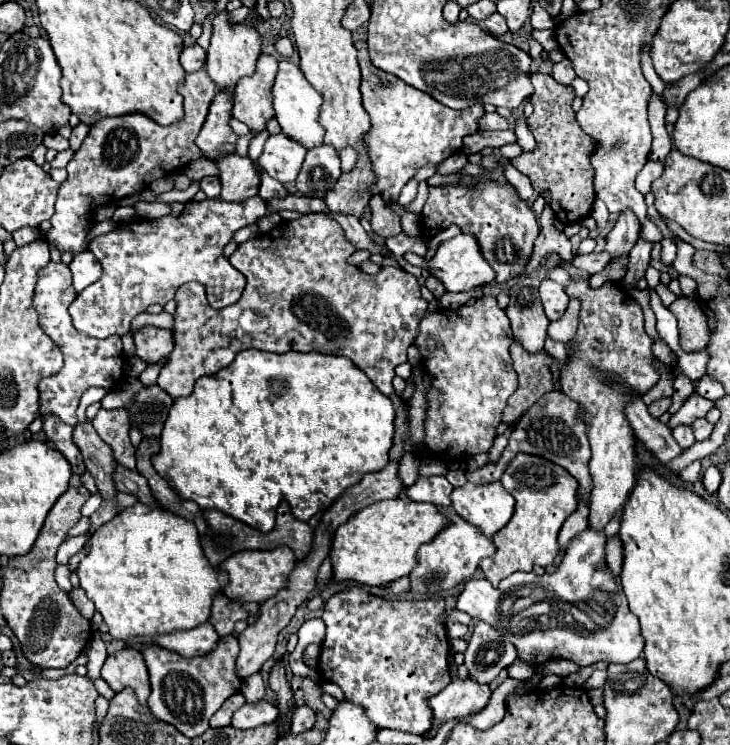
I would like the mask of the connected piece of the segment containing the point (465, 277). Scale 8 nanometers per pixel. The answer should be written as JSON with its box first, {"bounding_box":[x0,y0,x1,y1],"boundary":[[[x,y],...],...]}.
{"bounding_box":[429,233,495,293],"boundary":[[[459,233],[439,245],[435,257],[429,261],[429,273],[437,277],[447,291],[459,293],[495,279],[493,269],[483,261],[475,237]]]}

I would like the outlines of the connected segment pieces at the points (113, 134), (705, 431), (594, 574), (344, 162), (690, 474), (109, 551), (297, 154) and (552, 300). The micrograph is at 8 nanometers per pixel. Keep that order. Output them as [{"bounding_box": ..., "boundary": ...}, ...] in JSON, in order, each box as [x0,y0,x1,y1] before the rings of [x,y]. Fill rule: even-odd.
[{"bounding_box":[47,69,215,253],"boundary":[[[201,69],[201,71],[185,75],[185,81],[179,85],[179,93],[183,95],[183,99],[187,99],[185,115],[183,115],[183,119],[175,121],[173,125],[163,127],[143,113],[129,113],[123,117],[103,117],[91,125],[91,131],[85,137],[81,149],[73,155],[73,159],[67,165],[69,177],[59,187],[59,195],[57,195],[57,203],[55,203],[55,215],[51,217],[53,227],[47,231],[47,241],[53,241],[59,247],[59,251],[71,251],[71,253],[85,251],[87,231],[91,229],[91,223],[93,223],[93,209],[97,209],[99,205],[105,205],[113,199],[123,199],[123,197],[135,195],[137,191],[143,191],[147,187],[145,177],[151,177],[153,173],[167,175],[171,171],[183,167],[183,163],[191,163],[203,155],[201,149],[195,145],[195,137],[201,131],[201,125],[207,117],[209,105],[215,97],[215,83],[207,75],[207,71]]]},{"bounding_box":[691,417,713,441],"boundary":[[[701,417],[701,419],[695,419],[695,421],[693,421],[691,429],[693,429],[693,433],[695,433],[695,439],[697,439],[697,441],[703,441],[703,439],[707,439],[707,437],[711,435],[713,425],[711,425],[707,419]]]},{"bounding_box":[457,527,645,667],"boundary":[[[587,527],[583,533],[571,539],[563,561],[553,573],[537,577],[533,571],[517,571],[505,579],[505,587],[501,585],[497,589],[487,579],[469,579],[463,587],[463,593],[457,597],[457,609],[471,615],[473,619],[485,621],[499,629],[503,637],[507,637],[517,647],[519,657],[535,667],[551,659],[569,659],[579,667],[587,667],[597,661],[631,663],[633,659],[641,657],[645,639],[641,635],[639,619],[629,611],[619,579],[605,563],[605,543],[607,537],[603,531]],[[583,609],[599,609],[599,623],[595,623]]]},{"bounding_box":[339,147,358,172],"boundary":[[[347,147],[339,152],[339,157],[341,160],[342,172],[349,172],[354,168],[358,159],[358,154],[355,149]]]},{"bounding_box":[679,461,701,485],"boundary":[[[693,461],[687,469],[679,473],[679,479],[683,485],[693,485],[699,479],[699,473],[701,473],[701,461]]]},{"bounding_box":[77,503,227,639],"boundary":[[[143,503],[123,509],[117,513],[117,517],[95,531],[89,541],[87,555],[77,567],[77,575],[81,587],[95,603],[95,609],[103,615],[103,621],[115,639],[127,639],[133,635],[157,637],[179,629],[193,629],[205,623],[211,613],[213,595],[221,591],[227,579],[223,571],[215,571],[215,567],[207,565],[199,545],[197,527],[191,521]]]},{"bounding_box":[257,133,307,183],"boundary":[[[279,133],[267,139],[265,149],[257,159],[257,165],[263,167],[273,179],[281,183],[291,183],[299,175],[305,153],[307,151],[301,145],[295,145],[295,141]]]},{"bounding_box":[539,279,569,321],"boundary":[[[545,279],[545,281],[541,281],[539,293],[541,293],[541,303],[543,303],[543,309],[549,317],[549,321],[557,321],[565,313],[567,303],[569,303],[565,289],[561,285],[557,285],[555,281]]]}]

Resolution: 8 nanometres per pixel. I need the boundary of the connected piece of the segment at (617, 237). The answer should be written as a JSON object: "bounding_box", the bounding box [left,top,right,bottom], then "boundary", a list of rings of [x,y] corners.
{"bounding_box":[605,209,641,259],"boundary":[[[623,209],[619,213],[615,227],[607,235],[605,251],[609,251],[613,255],[613,259],[617,259],[621,255],[629,255],[631,247],[635,245],[635,241],[639,237],[639,231],[641,231],[641,223],[639,223],[637,215],[631,209]]]}

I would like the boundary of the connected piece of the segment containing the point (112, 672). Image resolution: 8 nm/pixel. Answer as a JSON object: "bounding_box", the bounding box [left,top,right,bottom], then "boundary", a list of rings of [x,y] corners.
{"bounding_box":[101,647,151,703],"boundary":[[[125,647],[109,655],[101,669],[101,677],[115,693],[123,691],[125,687],[131,687],[139,697],[139,703],[147,703],[147,697],[151,693],[149,673],[139,649]]]}

